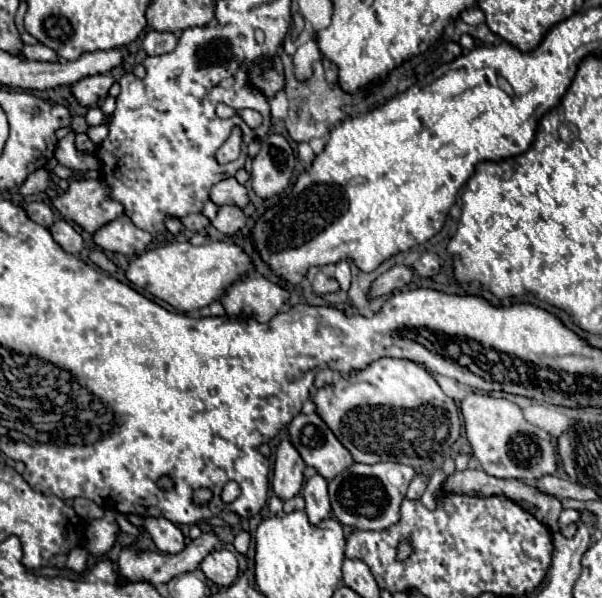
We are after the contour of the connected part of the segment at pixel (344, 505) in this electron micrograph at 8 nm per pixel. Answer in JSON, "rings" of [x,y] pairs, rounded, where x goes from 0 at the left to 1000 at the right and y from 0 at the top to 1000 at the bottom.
{"rings":[[[651,771],[625,778],[588,774],[575,788],[561,791],[555,801],[545,804],[551,858],[568,878],[588,885],[615,885],[615,888],[645,885],[664,865],[661,851],[668,834],[674,831],[671,821],[678,818],[678,808],[688,801],[688,794],[691,788],[681,778],[668,774],[651,774]]]}

